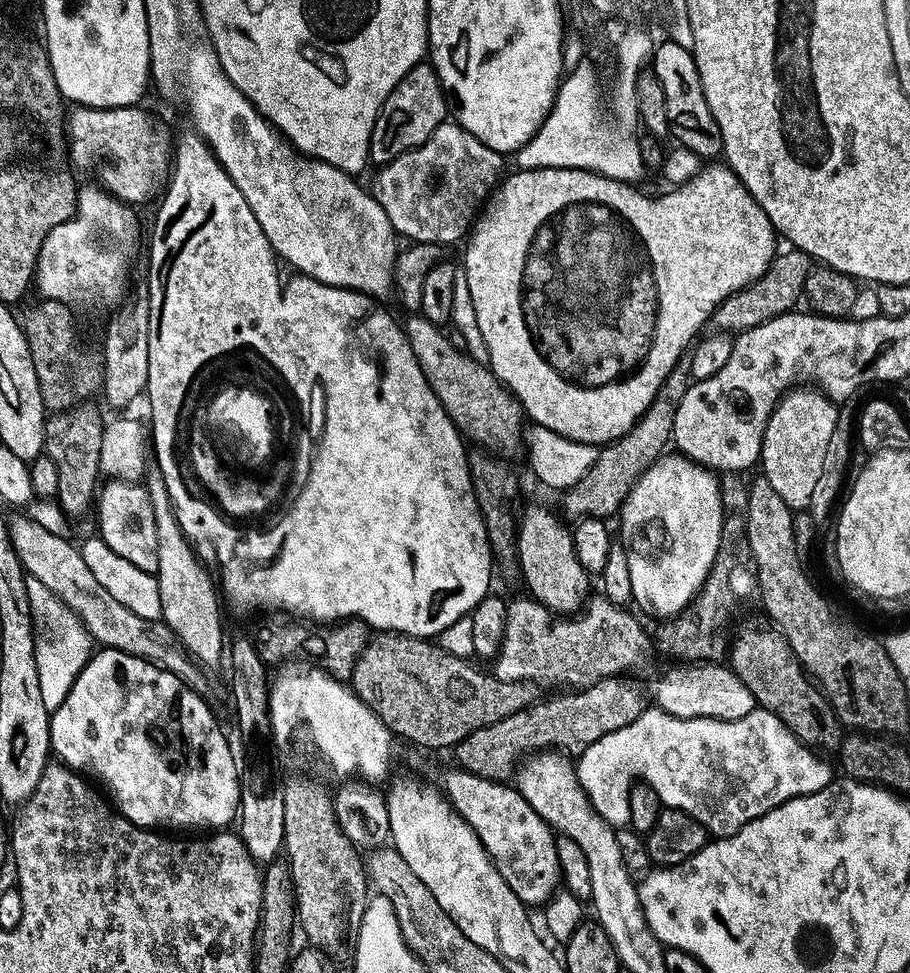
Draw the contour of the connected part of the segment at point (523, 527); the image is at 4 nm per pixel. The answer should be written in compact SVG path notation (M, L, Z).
M548 508L523 509L518 529L518 551L523 583L528 583L531 599L553 614L576 614L590 599L590 575L576 556L575 538L564 529L565 521Z

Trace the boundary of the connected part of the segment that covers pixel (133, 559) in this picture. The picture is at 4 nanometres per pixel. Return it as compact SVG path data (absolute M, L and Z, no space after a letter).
M112 482L109 484L109 488L105 490L104 494L101 493L98 500L98 508L100 504L99 539L104 540L106 546L110 546L110 550L114 554L118 554L118 558L126 558L126 562L138 566L138 570L156 576L158 573L158 534L156 533L156 525L152 514L152 499L147 487L140 482Z

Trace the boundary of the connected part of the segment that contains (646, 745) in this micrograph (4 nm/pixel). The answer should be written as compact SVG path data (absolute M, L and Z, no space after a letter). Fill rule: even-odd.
M646 710L637 720L630 722L630 726L626 726L614 734L606 734L606 738L602 738L602 742L594 742L594 746L587 748L579 757L580 764L578 760L576 776L580 780L581 790L586 793L588 801L592 803L593 810L614 830L629 827L630 794L637 781L642 778L643 783L652 788L654 794L658 794L660 803L664 808L673 808L682 814L686 814L691 820L697 820L713 837L723 838L738 834L738 830L742 830L750 822L770 814L770 810L774 810L786 802L797 800L800 796L809 796L815 792L821 792L826 787L826 780L820 777L820 762L815 756L817 755L813 752L813 749L807 748L801 740L797 739L773 712L758 710L738 722L722 722L721 720L683 720L682 718L674 718L659 710Z

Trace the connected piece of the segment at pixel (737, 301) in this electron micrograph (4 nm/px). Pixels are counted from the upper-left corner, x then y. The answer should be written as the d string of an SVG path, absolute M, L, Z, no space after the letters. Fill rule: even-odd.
M793 248L787 251L777 255L762 279L731 296L714 313L712 322L719 331L729 334L746 332L787 314L798 306L796 304L799 299L803 299L805 283L812 273L812 260L802 251Z

